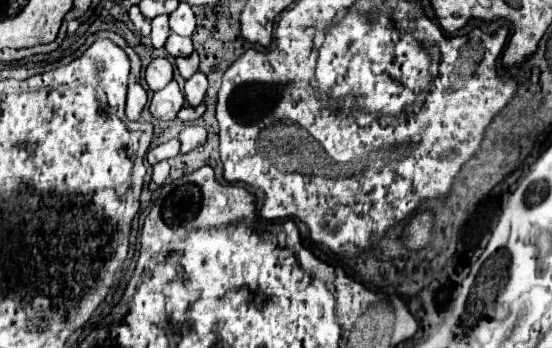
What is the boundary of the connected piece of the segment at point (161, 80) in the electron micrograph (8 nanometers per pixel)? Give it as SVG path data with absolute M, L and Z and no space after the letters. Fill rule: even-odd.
M156 58L146 68L146 82L150 90L160 90L172 80L172 74L174 74L174 66L166 58Z

